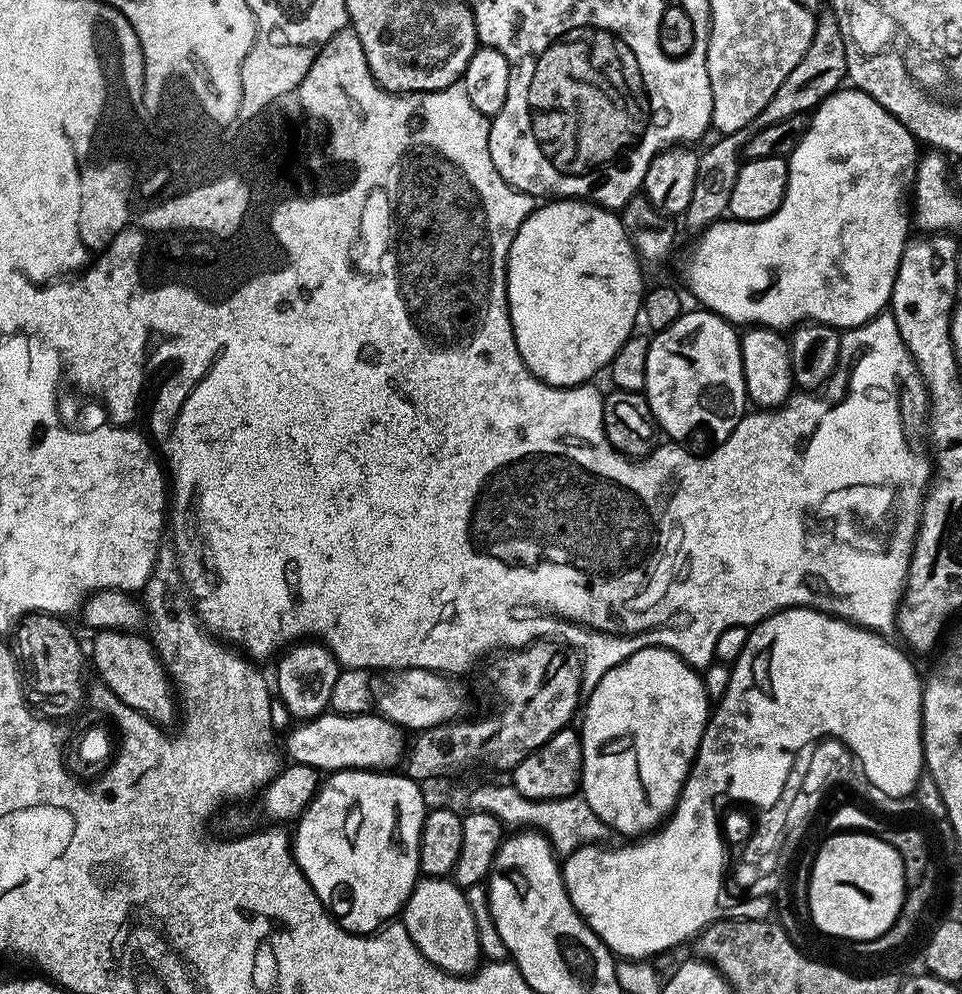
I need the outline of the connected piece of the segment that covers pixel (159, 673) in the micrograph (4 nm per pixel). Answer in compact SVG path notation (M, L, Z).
M104 630L100 636L90 644L90 656L96 659L96 668L104 679L106 687L112 691L111 695L127 708L141 712L149 720L168 726L172 720L172 691L174 685L168 671L160 662L159 655L151 643L148 644L141 635L130 632Z

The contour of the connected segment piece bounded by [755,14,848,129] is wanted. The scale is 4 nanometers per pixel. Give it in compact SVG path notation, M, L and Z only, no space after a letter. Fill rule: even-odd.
M824 15L817 19L814 42L810 46L806 58L802 58L798 70L794 70L794 74L790 74L790 78L786 78L786 82L782 82L782 90L778 90L778 94L774 94L774 102L770 102L770 106L766 106L766 110L762 110L762 114L758 114L755 123L757 129L774 127L776 124L784 124L795 116L815 112L823 100L830 98L835 92L841 91L843 84L840 83L848 80L846 42L842 38L842 30L838 26L835 16Z

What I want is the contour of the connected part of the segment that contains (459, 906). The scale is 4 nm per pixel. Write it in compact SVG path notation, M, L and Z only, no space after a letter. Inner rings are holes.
M424 878L410 894L408 905L402 913L408 937L435 968L450 976L468 978L481 967L482 953L479 946L475 915L471 913L465 889L448 878Z

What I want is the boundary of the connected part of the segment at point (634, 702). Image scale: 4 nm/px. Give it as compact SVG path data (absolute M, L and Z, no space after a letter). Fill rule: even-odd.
M647 646L641 647L641 652L636 652L624 665L613 667L612 671L603 676L600 683L595 688L591 689L590 698L586 706L591 708L592 716L583 713L582 720L592 720L592 724L596 724L596 728L604 728L604 732L608 732L608 728L616 728L616 724L624 724L624 732L628 732L628 728L632 728L632 724L640 724L640 792L636 792L636 788L620 788L620 792L608 792L608 796L604 796L604 792L600 792L600 788L582 788L582 796L584 799L592 796L592 801L589 802L594 810L594 814L600 816L613 833L621 832L624 836L640 836L652 834L657 831L676 811L676 802L680 795L684 792L684 785L687 784L689 776L692 775L692 766L696 763L696 755L700 752L700 744L704 741L704 732L708 729L710 723L710 701L706 694L706 686L704 685L704 677L695 668L691 668L687 660L682 659L678 654L674 654L665 648L650 648Z

